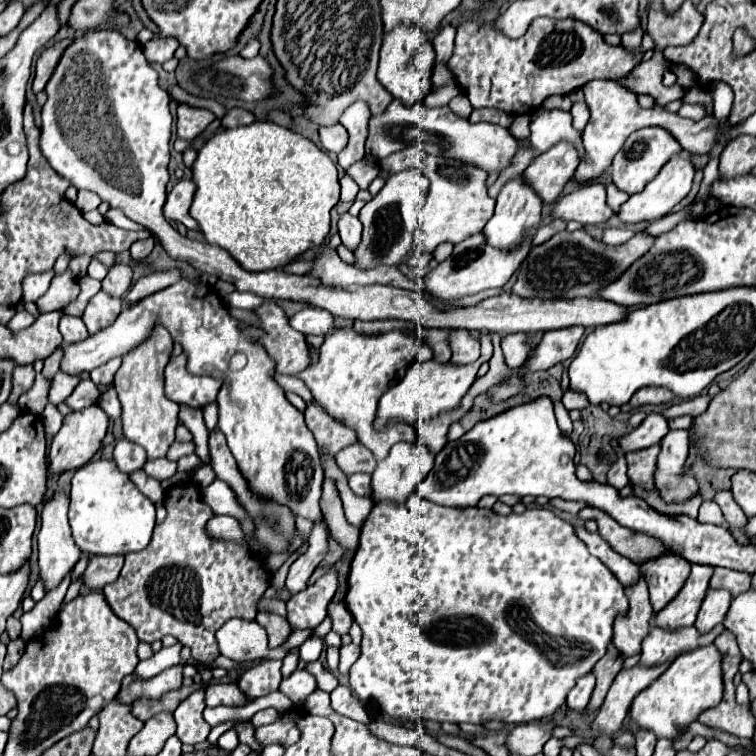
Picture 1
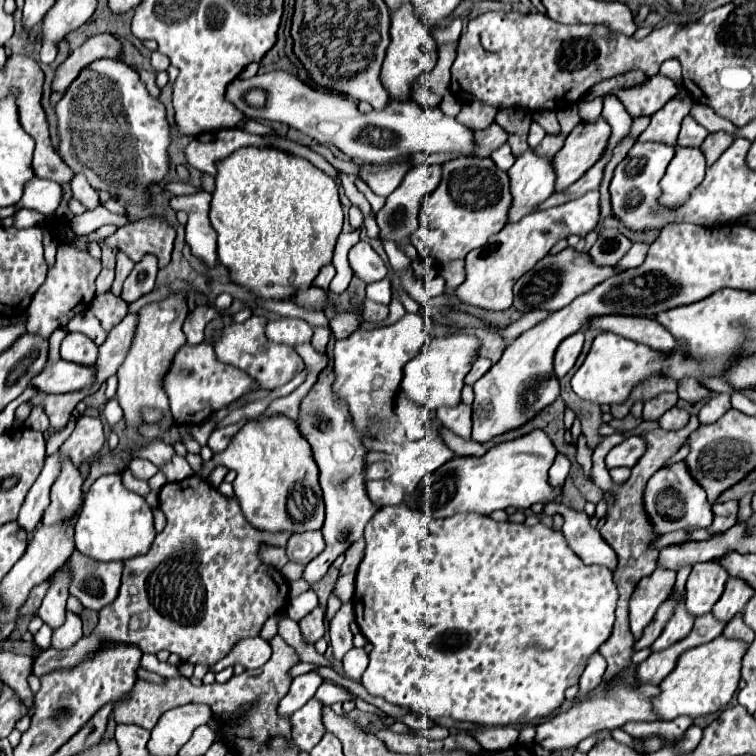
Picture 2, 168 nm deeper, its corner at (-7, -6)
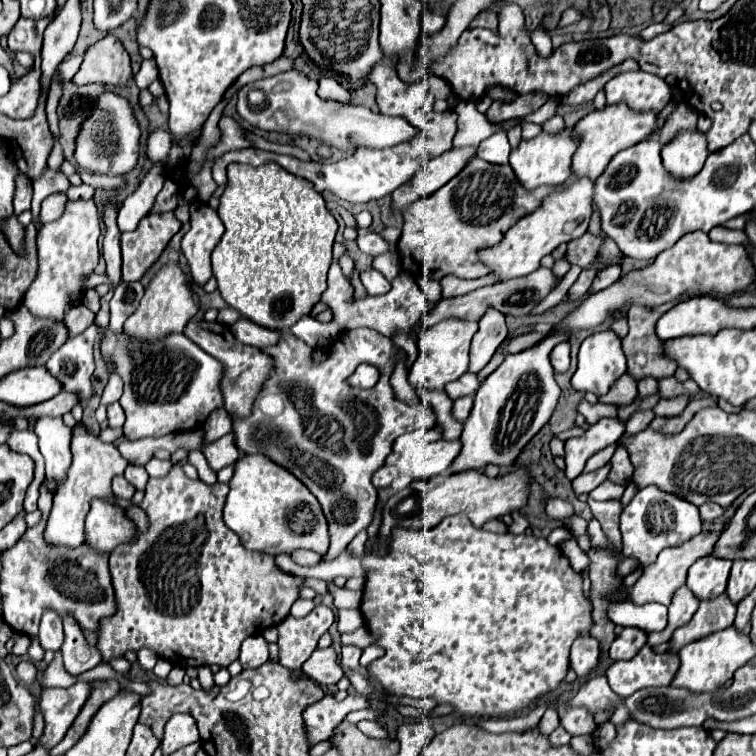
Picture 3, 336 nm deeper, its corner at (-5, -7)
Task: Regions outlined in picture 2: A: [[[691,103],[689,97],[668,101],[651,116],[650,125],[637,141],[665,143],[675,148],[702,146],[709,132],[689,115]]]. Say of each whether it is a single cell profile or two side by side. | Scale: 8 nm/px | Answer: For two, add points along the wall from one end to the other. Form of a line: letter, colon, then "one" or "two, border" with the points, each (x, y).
A: two, border (688, 115), (681, 121), (679, 132), (676, 136), (677, 145)

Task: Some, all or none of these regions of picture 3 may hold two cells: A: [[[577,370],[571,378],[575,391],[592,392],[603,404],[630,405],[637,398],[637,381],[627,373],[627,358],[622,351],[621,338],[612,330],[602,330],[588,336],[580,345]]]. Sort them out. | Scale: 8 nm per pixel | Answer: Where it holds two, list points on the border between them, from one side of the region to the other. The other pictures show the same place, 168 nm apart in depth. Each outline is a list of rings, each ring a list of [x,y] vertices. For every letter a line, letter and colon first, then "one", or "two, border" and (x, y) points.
A: two, border (626, 373), (612, 385), (599, 397)

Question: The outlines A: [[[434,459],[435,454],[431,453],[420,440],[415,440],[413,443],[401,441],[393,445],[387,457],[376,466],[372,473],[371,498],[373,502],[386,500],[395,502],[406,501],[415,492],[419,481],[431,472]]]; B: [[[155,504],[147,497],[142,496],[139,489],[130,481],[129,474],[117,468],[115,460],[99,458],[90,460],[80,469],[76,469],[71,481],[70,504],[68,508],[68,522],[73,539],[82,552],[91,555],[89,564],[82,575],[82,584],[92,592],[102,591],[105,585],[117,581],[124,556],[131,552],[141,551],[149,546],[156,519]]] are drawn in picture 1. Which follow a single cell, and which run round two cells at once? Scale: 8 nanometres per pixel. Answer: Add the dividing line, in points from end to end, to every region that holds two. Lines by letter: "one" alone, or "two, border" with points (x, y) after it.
A: one
B: two, border (91, 556), (107, 555), (123, 556)

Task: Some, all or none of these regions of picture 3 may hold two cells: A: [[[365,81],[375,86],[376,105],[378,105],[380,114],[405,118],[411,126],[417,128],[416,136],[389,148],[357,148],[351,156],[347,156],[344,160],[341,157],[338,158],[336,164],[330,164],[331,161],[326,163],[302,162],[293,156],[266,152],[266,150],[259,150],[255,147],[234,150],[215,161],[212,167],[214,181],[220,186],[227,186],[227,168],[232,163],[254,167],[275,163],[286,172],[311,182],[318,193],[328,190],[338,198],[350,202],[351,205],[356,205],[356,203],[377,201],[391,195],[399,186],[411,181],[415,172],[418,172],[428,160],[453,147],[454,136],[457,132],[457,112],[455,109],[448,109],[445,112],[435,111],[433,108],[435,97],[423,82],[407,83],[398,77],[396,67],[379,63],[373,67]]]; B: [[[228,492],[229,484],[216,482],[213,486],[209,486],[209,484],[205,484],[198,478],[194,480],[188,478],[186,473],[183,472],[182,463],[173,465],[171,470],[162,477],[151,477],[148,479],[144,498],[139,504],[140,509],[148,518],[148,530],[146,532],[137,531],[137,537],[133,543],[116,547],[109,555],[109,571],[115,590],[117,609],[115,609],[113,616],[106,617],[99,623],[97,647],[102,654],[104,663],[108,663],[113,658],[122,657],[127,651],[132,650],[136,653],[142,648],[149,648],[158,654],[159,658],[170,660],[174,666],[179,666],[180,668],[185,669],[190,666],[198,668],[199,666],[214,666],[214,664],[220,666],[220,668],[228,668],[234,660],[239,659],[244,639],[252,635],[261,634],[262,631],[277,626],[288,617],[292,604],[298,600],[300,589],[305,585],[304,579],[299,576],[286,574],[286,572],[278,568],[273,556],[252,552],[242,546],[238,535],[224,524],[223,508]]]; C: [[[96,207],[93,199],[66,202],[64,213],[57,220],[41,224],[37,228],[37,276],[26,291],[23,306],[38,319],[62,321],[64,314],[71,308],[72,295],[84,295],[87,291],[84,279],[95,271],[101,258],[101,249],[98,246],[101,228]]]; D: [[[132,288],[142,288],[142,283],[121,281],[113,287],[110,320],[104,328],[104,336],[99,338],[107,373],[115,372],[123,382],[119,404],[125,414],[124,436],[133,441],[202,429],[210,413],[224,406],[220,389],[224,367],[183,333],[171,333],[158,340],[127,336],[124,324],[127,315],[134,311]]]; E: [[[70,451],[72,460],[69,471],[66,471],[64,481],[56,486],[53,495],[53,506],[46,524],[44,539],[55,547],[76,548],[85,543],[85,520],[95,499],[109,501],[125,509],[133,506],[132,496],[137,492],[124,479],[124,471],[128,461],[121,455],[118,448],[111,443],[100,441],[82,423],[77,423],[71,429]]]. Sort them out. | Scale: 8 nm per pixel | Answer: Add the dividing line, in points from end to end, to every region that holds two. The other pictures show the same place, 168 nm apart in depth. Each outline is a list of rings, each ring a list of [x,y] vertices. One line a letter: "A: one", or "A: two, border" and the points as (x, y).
A: one
B: one
C: one
D: one
E: two, border (123, 475), (118, 474), (110, 482), (110, 489), (117, 497), (130, 499)

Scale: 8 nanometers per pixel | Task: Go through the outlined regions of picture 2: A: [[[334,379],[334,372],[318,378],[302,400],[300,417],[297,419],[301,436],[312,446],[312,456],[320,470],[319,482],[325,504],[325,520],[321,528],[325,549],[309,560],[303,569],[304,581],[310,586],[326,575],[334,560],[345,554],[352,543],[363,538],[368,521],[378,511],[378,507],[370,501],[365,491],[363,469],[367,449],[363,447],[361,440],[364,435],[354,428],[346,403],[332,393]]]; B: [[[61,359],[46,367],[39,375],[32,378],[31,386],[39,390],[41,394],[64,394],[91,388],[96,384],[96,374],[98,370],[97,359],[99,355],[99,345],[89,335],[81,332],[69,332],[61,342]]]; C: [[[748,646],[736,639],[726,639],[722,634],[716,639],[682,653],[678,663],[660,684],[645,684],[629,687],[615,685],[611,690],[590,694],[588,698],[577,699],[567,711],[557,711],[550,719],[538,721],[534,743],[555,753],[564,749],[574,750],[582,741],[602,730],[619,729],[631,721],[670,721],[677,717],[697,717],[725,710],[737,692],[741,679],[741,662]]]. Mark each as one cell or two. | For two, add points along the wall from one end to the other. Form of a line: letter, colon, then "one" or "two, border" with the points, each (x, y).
A: one
B: two, border (61, 359), (77, 362), (80, 365), (90, 365), (96, 362)
C: two, border (658, 684), (658, 692), (650, 700), (650, 705), (652, 712), (659, 719)

